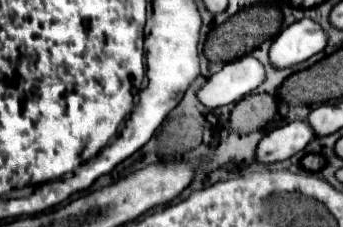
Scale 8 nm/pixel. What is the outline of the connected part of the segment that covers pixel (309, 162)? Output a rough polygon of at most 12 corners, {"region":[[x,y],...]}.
{"region":[[305,154],[301,166],[307,172],[319,172],[325,166],[323,156]]}

